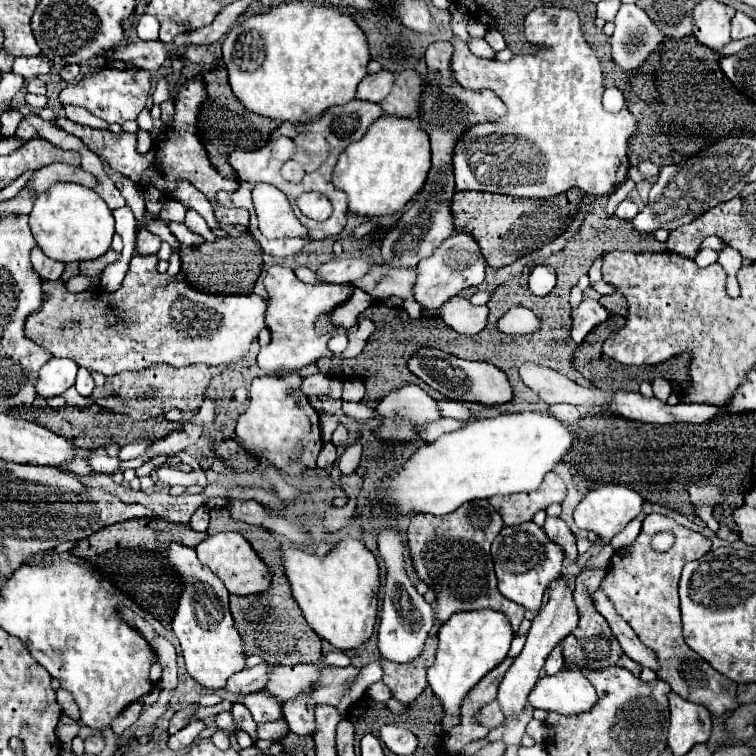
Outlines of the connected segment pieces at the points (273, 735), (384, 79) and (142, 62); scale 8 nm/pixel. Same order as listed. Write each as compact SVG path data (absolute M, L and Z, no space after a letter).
M279 719L279 721L271 721L271 723L261 723L257 725L257 733L259 739L269 739L269 741L281 741L287 735L287 721Z
M379 71L375 75L367 75L357 87L357 99L381 103L389 95L389 91L393 87L393 81L395 79L389 71Z
M137 41L133 45L119 45L115 53L107 53L109 59L135 59L139 69L145 69L151 73L154 80L157 69L165 63L169 55L169 49L159 41Z

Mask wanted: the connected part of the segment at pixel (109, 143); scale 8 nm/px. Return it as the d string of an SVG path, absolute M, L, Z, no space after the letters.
M191 79L187 81L177 97L175 97L175 117L173 117L173 123L165 129L167 133L167 139L165 143L155 143L153 149L147 153L147 155L141 155L137 149L135 149L135 143L137 143L137 135L135 133L125 133L121 131L119 135L111 133L109 129L89 129L89 127L83 127L83 125L77 125L65 117L59 117L57 119L57 127L65 129L67 133L73 133L77 137L81 137L89 149L95 149L97 155L105 157L107 163L111 165L113 171L125 175L125 177L131 177L137 185L145 185L145 183L153 183L161 193L169 195L169 191L173 189L175 181L179 179L187 179L191 181L191 185L195 185L207 199L209 203L213 205L213 211L217 215L217 219L221 223L229 223L229 225L247 225L249 223L249 213L245 209L235 209L235 207L223 207L219 201L217 201L217 193L219 191L227 191L227 193L233 193L237 191L237 179L225 179L221 177L213 165L209 163L207 159L207 153L199 141L199 135L197 135L197 109L201 105L201 101L205 99L205 87L203 87L203 81L201 79Z

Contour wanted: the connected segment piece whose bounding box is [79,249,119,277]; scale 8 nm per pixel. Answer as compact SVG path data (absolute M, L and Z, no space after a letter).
M109 249L105 255L101 255L99 259L91 259L91 261L81 261L79 263L79 271L81 271L81 275L85 275L85 277L97 277L109 263L113 263L113 261L117 261L119 259L119 255L113 251L113 249Z

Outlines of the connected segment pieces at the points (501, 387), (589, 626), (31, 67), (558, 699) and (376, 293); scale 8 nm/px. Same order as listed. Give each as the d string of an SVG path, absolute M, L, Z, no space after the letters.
M421 347L409 357L409 371L421 377L427 385L443 393L447 399L457 399L457 401L477 401L485 405L501 405L511 399L511 385L505 377L503 371L495 369L489 363L479 363L479 361L467 361L459 359L443 349L437 347Z
M584 568L576 578L575 591L573 591L573 599L575 599L575 605L577 605L577 611L579 611L579 625L577 629L567 635L563 641L561 641L561 647L563 647L563 659L567 665L571 667L585 667L585 669L605 669L605 667L623 667L623 669L629 669L633 675L639 675L641 673L641 665L631 661L621 645L617 643L615 635L611 633L605 617L595 609L595 603L593 603L593 597L591 594L595 592L599 587L607 574L606 569L592 570Z
M15 57L15 63L13 63L13 73L25 77L27 81L49 73L49 69L51 65L43 57Z
M563 669L557 675L551 677L543 677L535 683L531 695L529 695L529 703L535 709L543 709L543 711L555 711L559 715L577 715L577 713L585 713L589 711L595 703L597 703L597 691L595 687L577 671L577 669Z
M383 265L379 269L373 269L375 273L367 273L365 277L353 281L359 289L367 291L375 301L383 301L391 295L403 299L403 307L411 317L421 315L421 305L413 297L413 285L417 279L417 267L411 269L395 269L389 265Z

